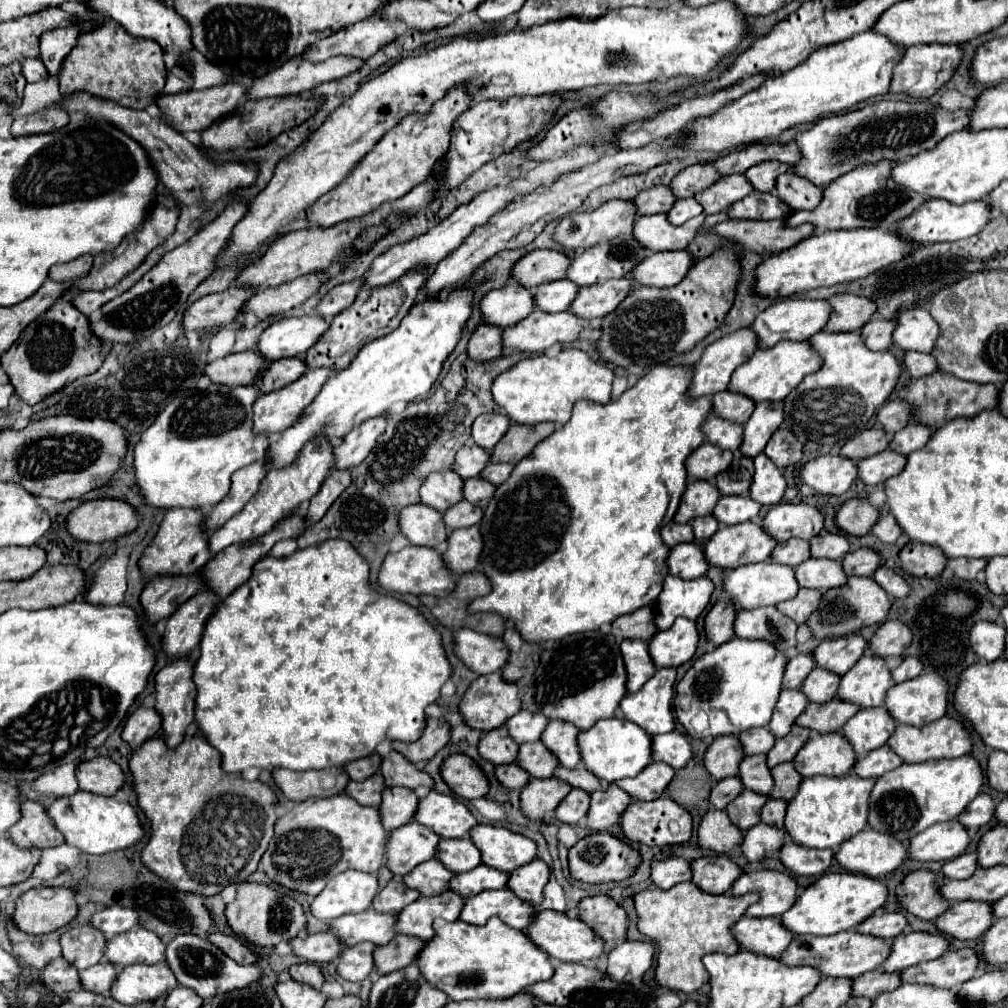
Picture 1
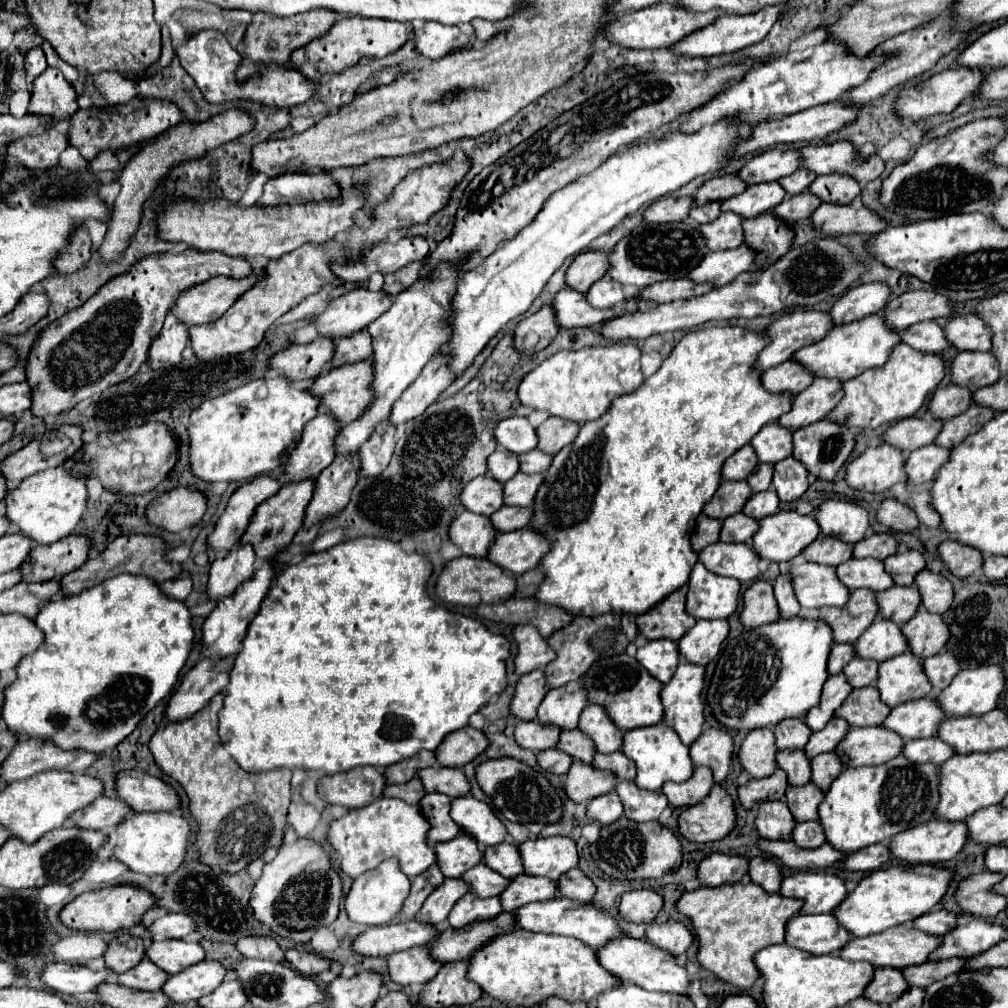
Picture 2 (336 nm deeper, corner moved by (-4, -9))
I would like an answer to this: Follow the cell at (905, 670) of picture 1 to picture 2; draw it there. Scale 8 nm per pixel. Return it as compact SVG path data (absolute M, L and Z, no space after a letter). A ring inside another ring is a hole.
M944 651L944 653L938 653L938 655L924 659L924 671L926 671L932 687L936 691L942 691L948 687L948 683L960 671L960 663L956 661L956 657L952 657L952 653Z

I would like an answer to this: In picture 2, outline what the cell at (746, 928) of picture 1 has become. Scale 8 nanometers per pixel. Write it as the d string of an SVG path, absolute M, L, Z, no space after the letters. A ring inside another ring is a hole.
M796 915L786 925L786 943L814 955L826 955L840 951L848 941L850 933L830 915Z

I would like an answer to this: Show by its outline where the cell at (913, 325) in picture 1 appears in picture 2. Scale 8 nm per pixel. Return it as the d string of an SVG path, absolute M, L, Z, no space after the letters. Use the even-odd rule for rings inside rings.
M978 315L954 317L944 329L946 329L946 337L960 351L990 351L992 349L992 329Z

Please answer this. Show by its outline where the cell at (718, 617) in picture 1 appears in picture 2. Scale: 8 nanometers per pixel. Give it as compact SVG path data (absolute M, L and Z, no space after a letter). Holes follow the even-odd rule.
M754 581L744 593L744 611L740 615L744 627L758 627L780 619L774 589L768 581Z

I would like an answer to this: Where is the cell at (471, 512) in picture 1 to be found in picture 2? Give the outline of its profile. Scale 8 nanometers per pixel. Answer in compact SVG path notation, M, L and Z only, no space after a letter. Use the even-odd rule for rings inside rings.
M506 505L506 507L498 509L490 519L492 519L492 525L500 533L524 529L532 521L532 507L508 507Z

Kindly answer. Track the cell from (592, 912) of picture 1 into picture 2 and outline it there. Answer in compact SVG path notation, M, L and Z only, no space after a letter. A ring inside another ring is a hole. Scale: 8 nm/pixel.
M652 889L628 891L622 895L620 913L632 923L652 923L664 907L664 897Z

